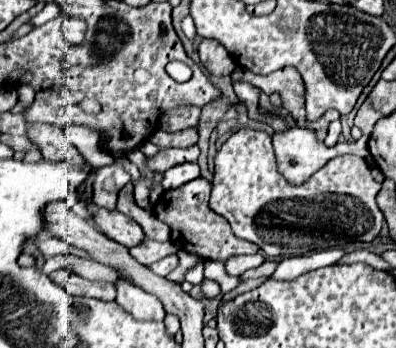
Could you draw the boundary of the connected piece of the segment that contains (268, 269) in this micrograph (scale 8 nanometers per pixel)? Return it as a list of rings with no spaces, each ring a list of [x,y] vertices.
[[[271,259],[271,261],[265,261],[261,267],[243,273],[241,277],[243,277],[243,279],[251,279],[251,277],[269,277],[269,275],[277,269],[277,265],[279,265],[279,261],[277,261],[277,259]]]

